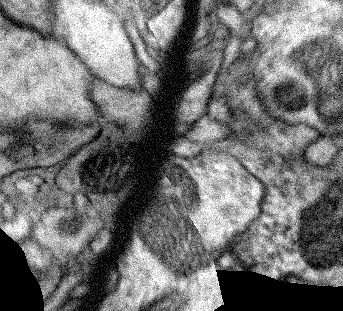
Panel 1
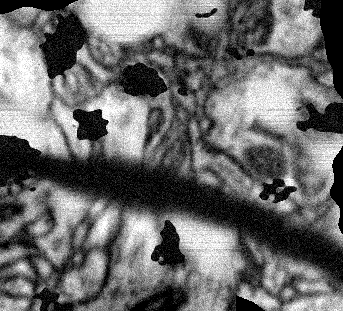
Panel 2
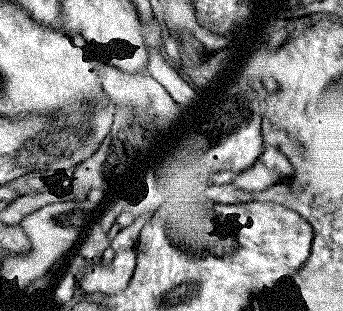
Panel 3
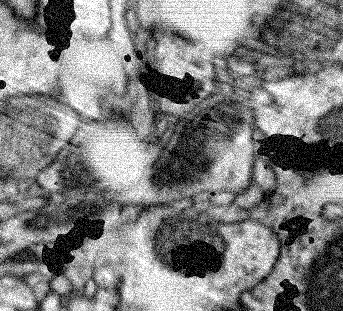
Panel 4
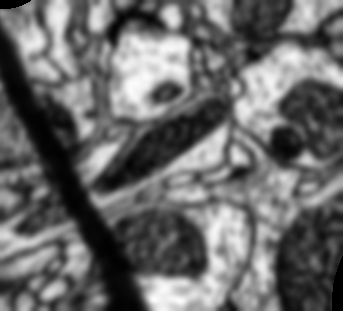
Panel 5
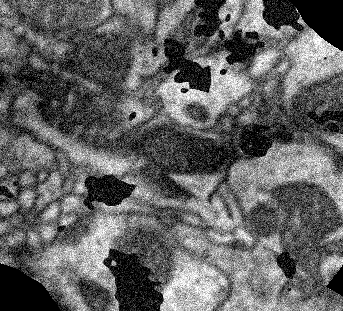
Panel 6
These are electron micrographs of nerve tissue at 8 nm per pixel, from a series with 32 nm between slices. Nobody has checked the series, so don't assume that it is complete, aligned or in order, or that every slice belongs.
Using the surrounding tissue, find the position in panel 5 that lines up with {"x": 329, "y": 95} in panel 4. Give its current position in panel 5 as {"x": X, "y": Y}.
{"x": 286, "y": 74}

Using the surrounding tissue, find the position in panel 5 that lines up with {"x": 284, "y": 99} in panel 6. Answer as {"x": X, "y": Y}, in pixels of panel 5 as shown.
{"x": 226, "y": 31}

